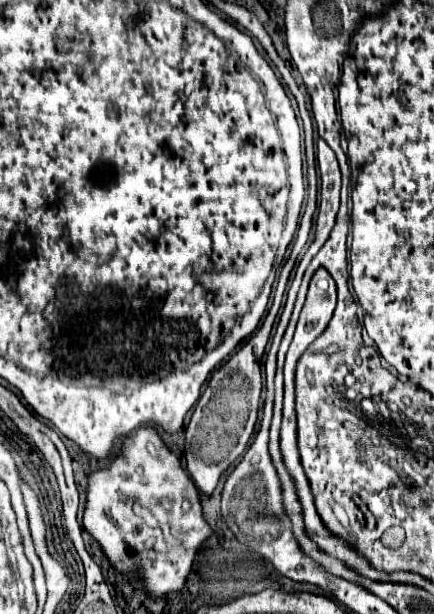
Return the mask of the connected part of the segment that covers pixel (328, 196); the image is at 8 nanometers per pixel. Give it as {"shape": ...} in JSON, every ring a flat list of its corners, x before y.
{"shape":[[322,139,318,141,318,165,320,165,320,203,318,203,318,217,316,217,316,237,298,265,296,279,302,279,308,263,320,251,320,247,326,243,326,239,334,227,338,205,340,205,338,161,336,161,334,151,330,151,330,147,326,143,322,143]]}

